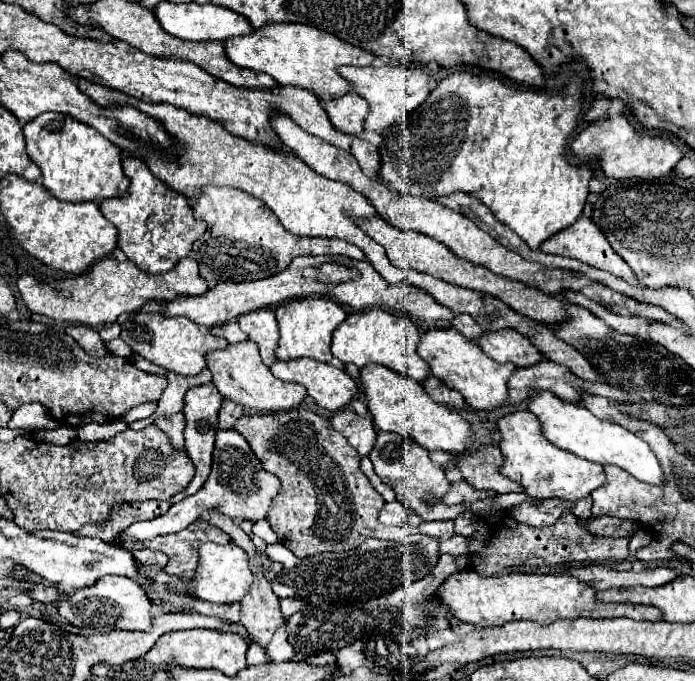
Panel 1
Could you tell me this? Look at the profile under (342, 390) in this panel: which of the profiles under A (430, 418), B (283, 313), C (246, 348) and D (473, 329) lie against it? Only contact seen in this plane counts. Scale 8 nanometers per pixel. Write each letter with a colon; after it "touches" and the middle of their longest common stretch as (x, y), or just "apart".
A: touches (359, 386)
B: touches (304, 357)
C: touches (287, 381)
D: apart

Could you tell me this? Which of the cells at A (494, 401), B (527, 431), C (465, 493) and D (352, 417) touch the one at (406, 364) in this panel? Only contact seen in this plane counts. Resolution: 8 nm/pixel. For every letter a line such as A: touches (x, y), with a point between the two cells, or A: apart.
A: touches (422, 357)
B: apart
C: apart
D: apart

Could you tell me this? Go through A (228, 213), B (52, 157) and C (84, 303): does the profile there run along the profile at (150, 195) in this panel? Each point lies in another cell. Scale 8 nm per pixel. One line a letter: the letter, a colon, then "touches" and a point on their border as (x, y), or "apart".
A: touches (202, 234)
B: touches (128, 186)
C: touches (155, 273)

